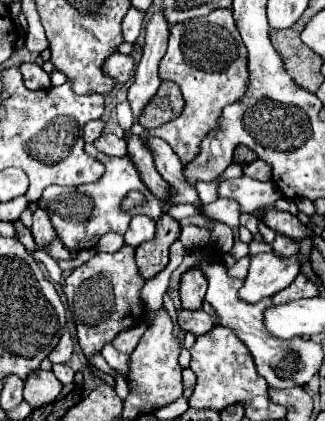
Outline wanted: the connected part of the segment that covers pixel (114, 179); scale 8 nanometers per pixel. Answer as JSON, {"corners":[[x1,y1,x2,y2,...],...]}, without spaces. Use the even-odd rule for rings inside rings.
{"corners":[[123,156,119,160,101,160,101,162,105,166,105,176,99,182,79,186,79,188,49,186,49,190,45,190,41,200,37,202,41,208,47,210,57,236,63,240,63,244,69,250,89,250,89,248,97,246,99,238,107,232,125,234,127,226,135,214,143,212,143,214,151,216,153,220,157,220,163,214,163,202,157,200,147,190,147,186,141,182,133,162,129,162,127,156],[131,190,139,190,145,196,145,204,135,206,133,210,123,210,121,202,123,202,125,194,129,194]]}

